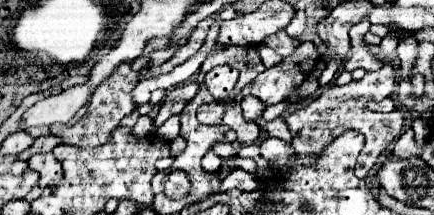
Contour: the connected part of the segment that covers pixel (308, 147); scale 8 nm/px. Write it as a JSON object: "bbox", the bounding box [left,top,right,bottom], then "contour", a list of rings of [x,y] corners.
{"bbox":[283,63,403,179],"contour":[[[387,63],[379,71],[365,73],[365,77],[361,81],[351,81],[349,85],[343,85],[343,87],[333,85],[331,89],[325,89],[309,105],[285,115],[283,119],[293,135],[293,143],[295,141],[299,143],[299,145],[293,145],[295,153],[301,157],[303,163],[309,163],[309,159],[313,159],[313,155],[319,153],[337,135],[341,135],[349,129],[359,131],[365,135],[365,143],[369,143],[369,148],[363,148],[362,154],[359,154],[354,173],[359,179],[364,179],[377,161],[377,158],[374,157],[379,157],[383,151],[387,151],[391,147],[391,143],[401,135],[401,129],[403,129],[403,113],[401,111],[371,113],[365,109],[365,103],[371,99],[383,101],[385,97],[389,97],[393,93],[393,89],[395,89],[395,69],[393,69],[393,65]]]}

